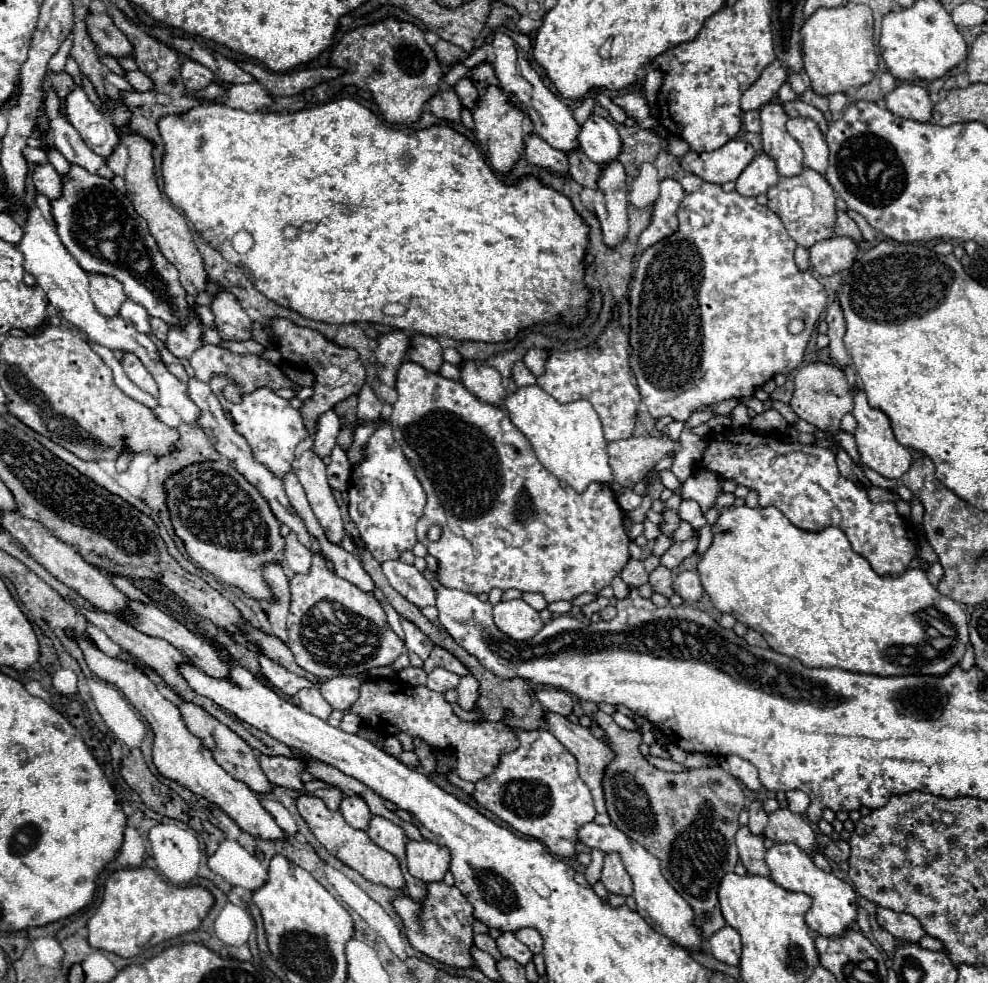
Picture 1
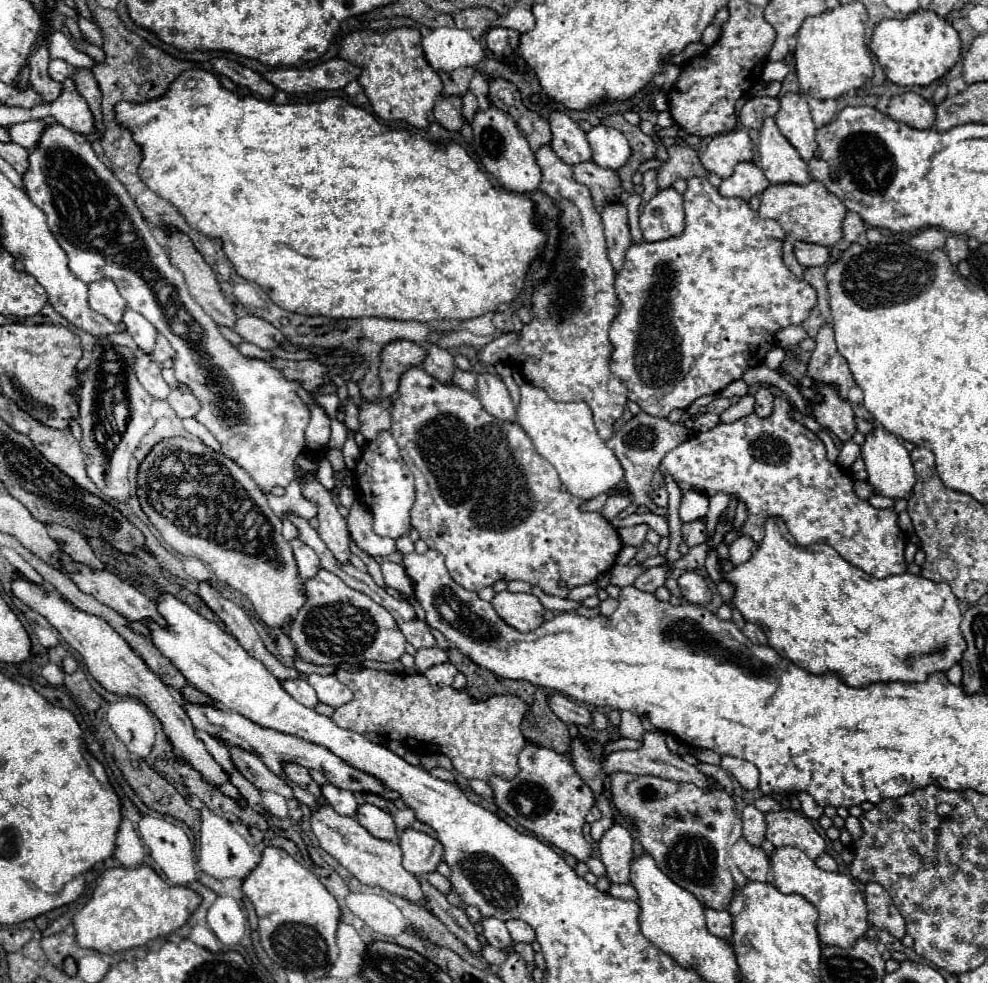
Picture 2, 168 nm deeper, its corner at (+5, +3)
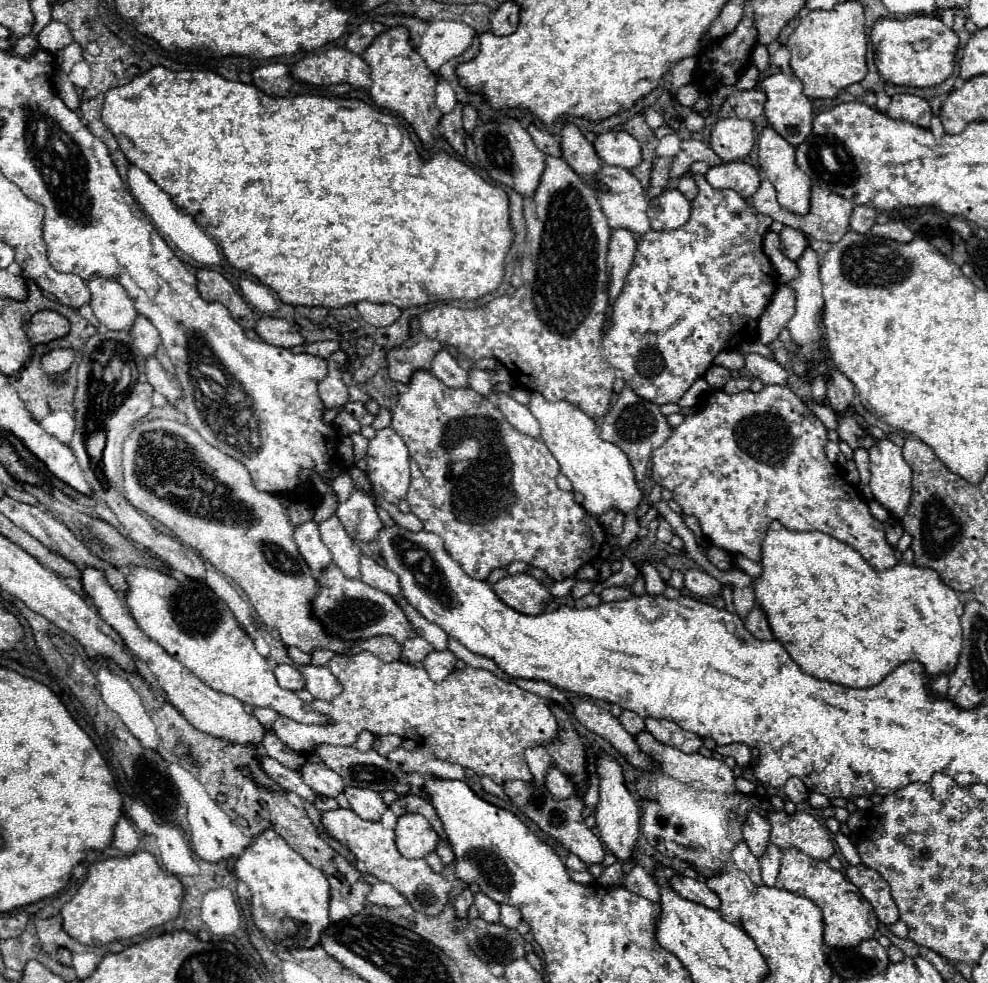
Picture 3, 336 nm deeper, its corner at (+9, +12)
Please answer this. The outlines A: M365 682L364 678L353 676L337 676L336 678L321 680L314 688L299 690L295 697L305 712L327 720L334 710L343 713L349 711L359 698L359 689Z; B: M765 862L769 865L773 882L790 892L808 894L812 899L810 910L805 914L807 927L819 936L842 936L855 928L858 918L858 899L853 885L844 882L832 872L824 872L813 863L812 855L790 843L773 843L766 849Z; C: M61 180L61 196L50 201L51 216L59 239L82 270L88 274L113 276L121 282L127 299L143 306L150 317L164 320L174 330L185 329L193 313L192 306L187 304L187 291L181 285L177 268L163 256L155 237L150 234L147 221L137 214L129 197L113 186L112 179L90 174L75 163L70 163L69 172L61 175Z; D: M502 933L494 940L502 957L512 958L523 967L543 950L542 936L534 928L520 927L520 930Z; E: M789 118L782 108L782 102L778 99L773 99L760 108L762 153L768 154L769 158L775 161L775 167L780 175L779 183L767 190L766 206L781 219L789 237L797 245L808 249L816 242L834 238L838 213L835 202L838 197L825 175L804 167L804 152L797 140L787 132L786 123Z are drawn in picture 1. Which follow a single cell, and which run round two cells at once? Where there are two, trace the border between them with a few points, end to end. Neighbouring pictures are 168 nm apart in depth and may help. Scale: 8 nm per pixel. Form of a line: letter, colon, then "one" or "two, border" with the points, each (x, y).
A: two, border (317, 685), (320, 695), (334, 708)
B: one
C: one
D: two, border (514, 932), (514, 935), (533, 955)
E: two, border (804, 167), (797, 175), (780, 177)

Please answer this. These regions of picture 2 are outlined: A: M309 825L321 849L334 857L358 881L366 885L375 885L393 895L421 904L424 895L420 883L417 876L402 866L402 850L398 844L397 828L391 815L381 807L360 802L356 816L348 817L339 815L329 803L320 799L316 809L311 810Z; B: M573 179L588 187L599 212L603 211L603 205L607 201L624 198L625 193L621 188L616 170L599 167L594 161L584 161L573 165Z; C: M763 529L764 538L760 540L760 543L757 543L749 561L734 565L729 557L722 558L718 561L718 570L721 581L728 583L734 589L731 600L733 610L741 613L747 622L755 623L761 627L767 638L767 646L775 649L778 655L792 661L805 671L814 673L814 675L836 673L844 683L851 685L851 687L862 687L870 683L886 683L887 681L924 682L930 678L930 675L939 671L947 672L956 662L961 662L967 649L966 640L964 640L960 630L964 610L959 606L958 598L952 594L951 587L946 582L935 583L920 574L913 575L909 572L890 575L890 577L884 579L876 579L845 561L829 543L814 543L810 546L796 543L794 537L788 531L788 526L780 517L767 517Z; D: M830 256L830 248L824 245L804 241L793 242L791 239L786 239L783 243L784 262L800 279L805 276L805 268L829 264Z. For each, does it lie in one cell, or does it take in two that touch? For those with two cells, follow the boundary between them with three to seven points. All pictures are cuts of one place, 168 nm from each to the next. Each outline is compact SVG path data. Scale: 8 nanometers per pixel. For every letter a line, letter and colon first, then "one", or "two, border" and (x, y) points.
A: two, border (355, 817), (372, 835), (397, 843)
B: one
C: one
D: two, border (794, 242), (793, 253), (797, 261), (804, 268)

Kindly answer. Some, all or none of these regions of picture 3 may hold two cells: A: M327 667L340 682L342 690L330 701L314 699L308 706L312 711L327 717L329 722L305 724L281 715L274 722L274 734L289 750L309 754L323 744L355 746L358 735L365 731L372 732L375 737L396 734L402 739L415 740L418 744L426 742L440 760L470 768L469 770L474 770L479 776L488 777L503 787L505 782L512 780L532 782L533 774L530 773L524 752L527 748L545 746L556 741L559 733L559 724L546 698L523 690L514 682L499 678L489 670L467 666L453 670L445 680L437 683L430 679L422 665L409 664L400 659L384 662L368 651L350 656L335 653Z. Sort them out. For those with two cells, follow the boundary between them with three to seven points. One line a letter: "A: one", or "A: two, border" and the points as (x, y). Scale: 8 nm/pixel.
A: one

